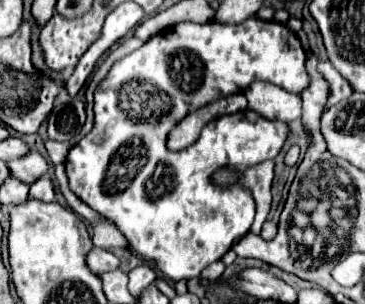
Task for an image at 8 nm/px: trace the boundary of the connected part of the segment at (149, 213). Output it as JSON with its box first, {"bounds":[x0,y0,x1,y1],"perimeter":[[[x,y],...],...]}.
{"bounds":[65,16,309,282],"perimeter":[[[249,16],[237,26],[225,26],[219,22],[175,24],[113,64],[95,90],[93,130],[67,154],[65,172],[71,190],[95,212],[115,222],[131,248],[147,262],[153,262],[155,270],[173,282],[199,276],[203,268],[221,260],[223,254],[249,232],[255,216],[253,194],[243,192],[245,188],[239,184],[217,186],[213,184],[213,174],[221,168],[245,172],[255,164],[275,158],[287,138],[287,124],[269,122],[249,110],[209,122],[199,140],[181,152],[169,152],[165,148],[165,138],[189,112],[217,98],[239,94],[255,80],[273,82],[291,92],[301,92],[309,84],[305,72],[305,50],[299,36],[285,24],[259,20],[257,16]]]}

